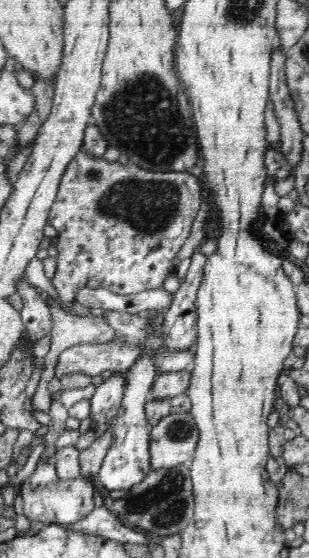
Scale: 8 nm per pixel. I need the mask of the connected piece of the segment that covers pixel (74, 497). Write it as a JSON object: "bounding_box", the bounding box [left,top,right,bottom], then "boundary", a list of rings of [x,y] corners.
{"bounding_box":[19,458,94,525],"boundary":[[[54,458],[39,461],[34,472],[19,485],[23,500],[23,514],[30,521],[57,525],[74,524],[88,516],[94,509],[94,486],[87,478],[60,479],[54,467]]]}

